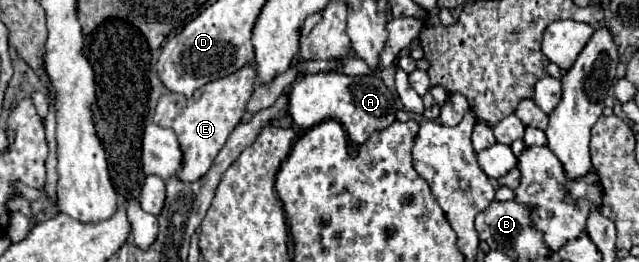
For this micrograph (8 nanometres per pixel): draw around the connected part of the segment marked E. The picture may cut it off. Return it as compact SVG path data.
M246 64L230 76L204 84L202 88L194 92L192 98L184 98L180 94L168 92L158 100L154 124L172 128L176 132L178 142L184 152L184 168L178 172L178 176L184 182L196 182L210 170L214 158L222 150L230 132L244 116L246 104L254 90L254 82L256 82L256 72L250 64Z

